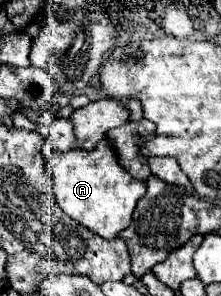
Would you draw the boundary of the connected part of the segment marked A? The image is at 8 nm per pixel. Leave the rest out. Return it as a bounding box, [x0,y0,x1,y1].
[47,139,147,239]

